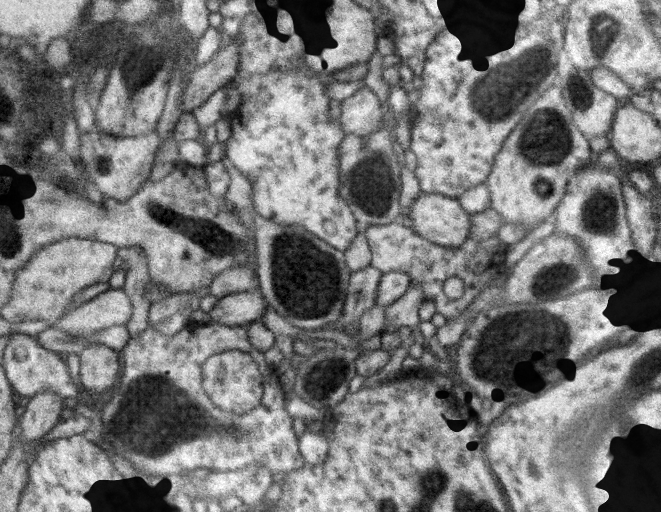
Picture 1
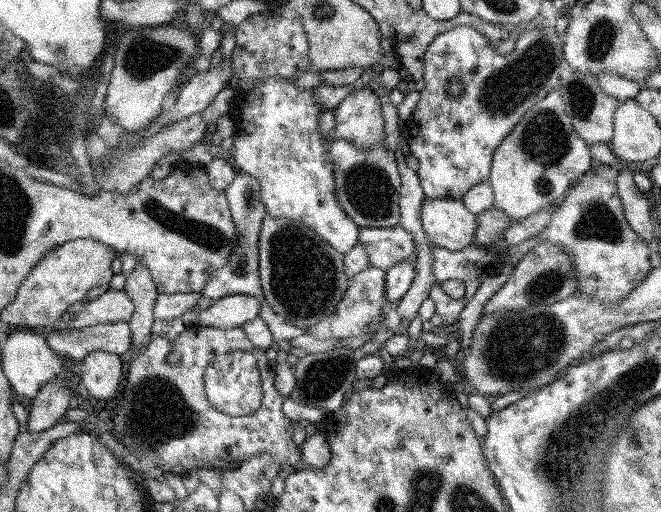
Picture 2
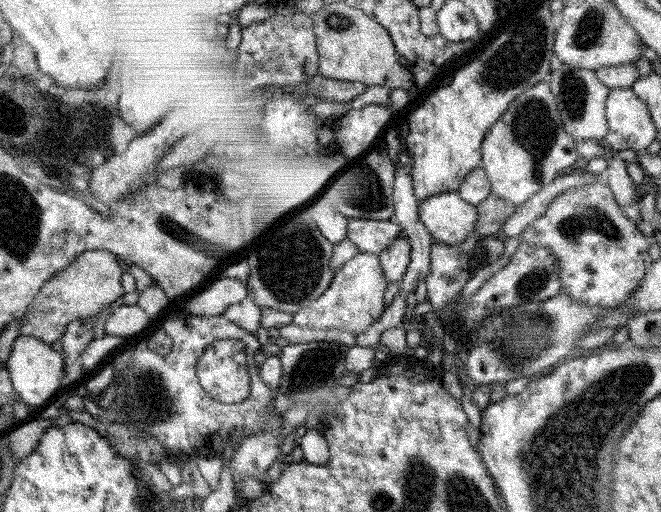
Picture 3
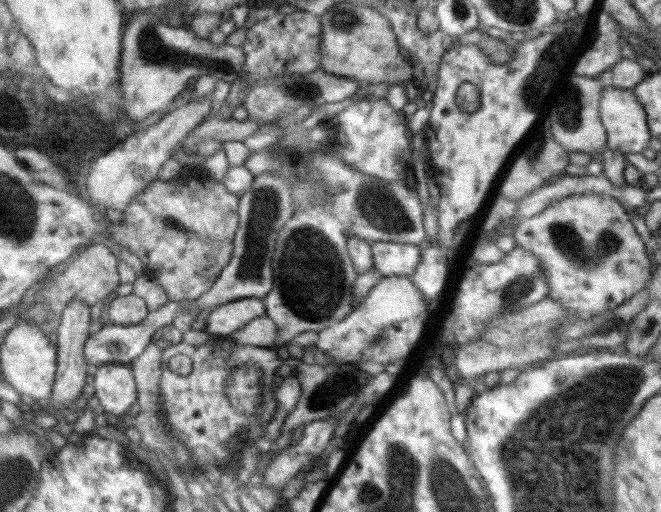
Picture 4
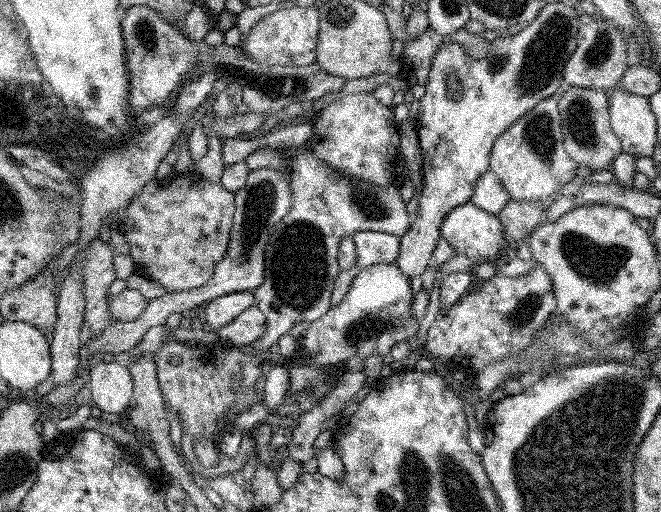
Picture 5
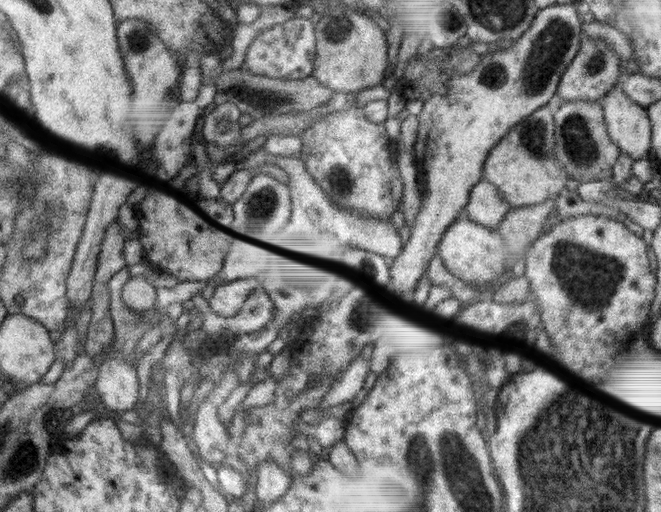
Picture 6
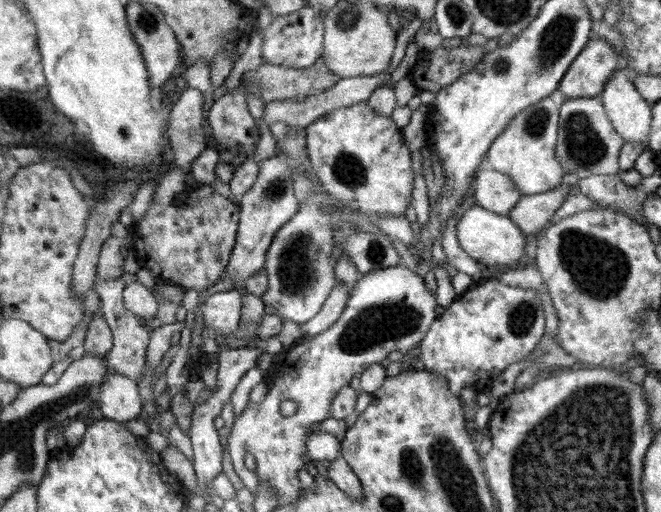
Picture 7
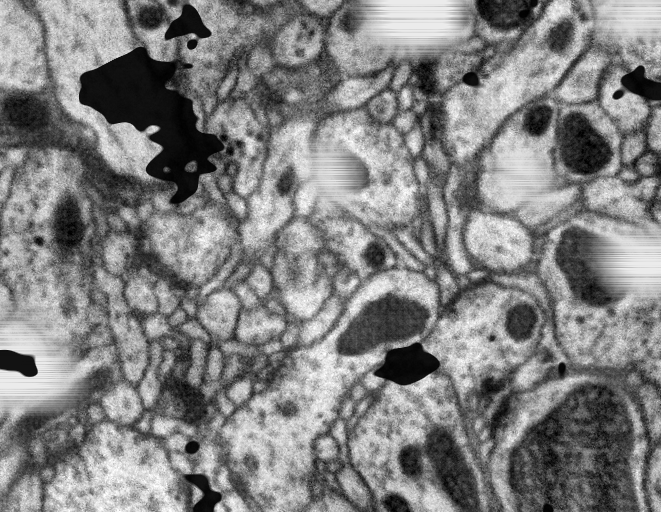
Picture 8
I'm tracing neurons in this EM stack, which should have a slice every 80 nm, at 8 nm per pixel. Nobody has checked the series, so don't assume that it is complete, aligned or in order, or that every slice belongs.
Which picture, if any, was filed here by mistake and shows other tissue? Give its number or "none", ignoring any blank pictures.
none

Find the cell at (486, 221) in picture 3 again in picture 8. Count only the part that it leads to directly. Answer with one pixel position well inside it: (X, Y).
(541, 208)

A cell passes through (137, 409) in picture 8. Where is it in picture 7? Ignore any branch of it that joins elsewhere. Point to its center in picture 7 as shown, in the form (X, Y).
(120, 400)

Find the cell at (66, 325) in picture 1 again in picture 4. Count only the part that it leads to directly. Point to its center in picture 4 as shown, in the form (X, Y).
(130, 310)

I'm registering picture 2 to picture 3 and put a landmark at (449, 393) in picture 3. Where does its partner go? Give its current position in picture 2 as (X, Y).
(454, 399)

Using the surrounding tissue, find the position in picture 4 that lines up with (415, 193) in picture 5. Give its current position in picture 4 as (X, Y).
(433, 204)

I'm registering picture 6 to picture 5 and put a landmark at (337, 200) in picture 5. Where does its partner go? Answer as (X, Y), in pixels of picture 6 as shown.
(331, 212)

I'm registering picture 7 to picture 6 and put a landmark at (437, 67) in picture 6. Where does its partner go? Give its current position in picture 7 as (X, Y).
(443, 55)

